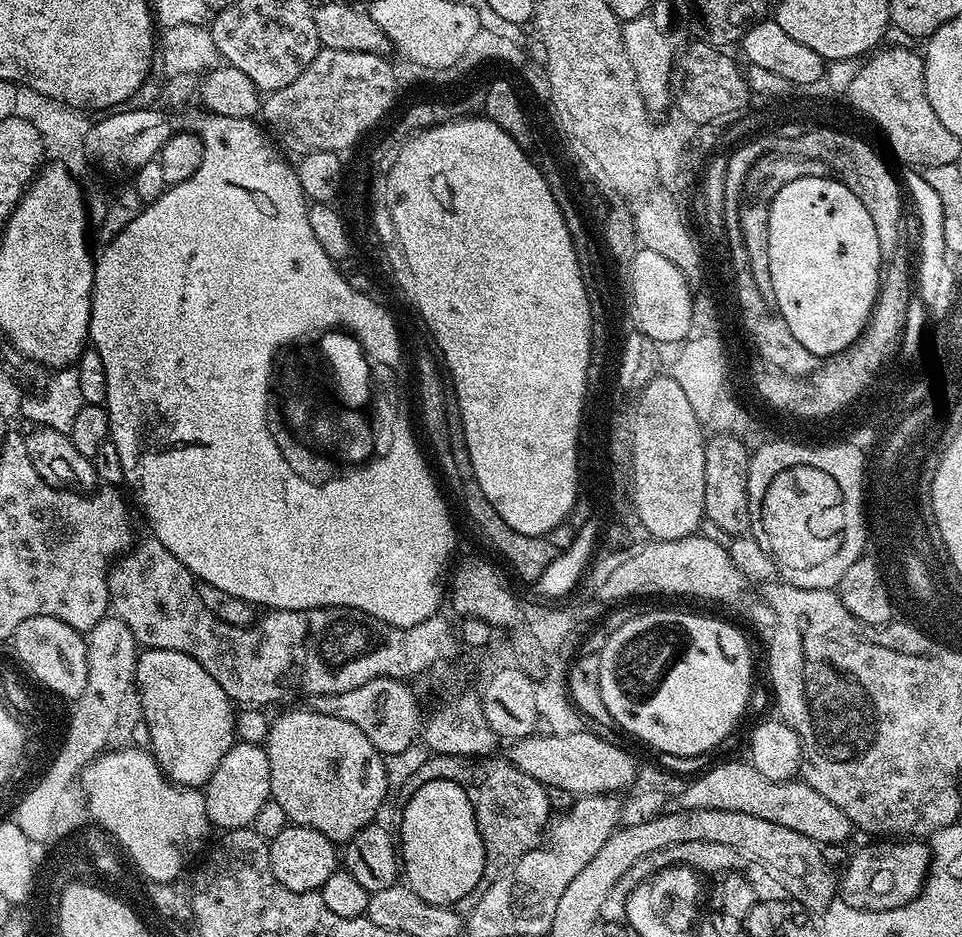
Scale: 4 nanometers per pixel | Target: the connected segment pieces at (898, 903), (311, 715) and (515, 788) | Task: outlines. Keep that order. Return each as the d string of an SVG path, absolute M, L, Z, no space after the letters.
M884 838L872 843L876 844L849 855L838 880L839 899L863 912L894 910L921 899L932 866L931 847L920 838Z
M308 706L296 708L271 721L266 751L270 762L271 799L286 810L292 824L318 830L318 834L326 834L333 842L347 842L358 830L377 819L376 811L383 806L388 792L386 760L358 726L350 726L350 722L342 722L342 718L330 718L330 714L314 712Z
M432 754L427 757L412 772L412 777L400 788L396 796L397 809L403 810L408 799L414 795L426 782L454 782L464 791L466 798L470 798L470 806L474 810L476 825L482 838L484 847L484 869L482 878L466 898L462 898L454 906L456 911L467 914L482 902L486 890L499 876L504 875L512 865L516 864L532 849L541 847L548 820L549 789L539 784L530 774L522 774L507 759L496 760L492 756L441 756Z

